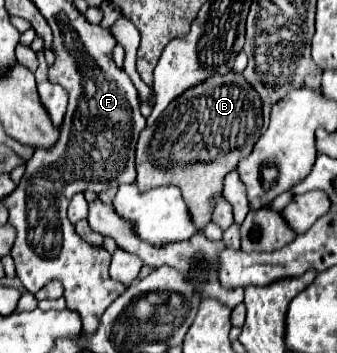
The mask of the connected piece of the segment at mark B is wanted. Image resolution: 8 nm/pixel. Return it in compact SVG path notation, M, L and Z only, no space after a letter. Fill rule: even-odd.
M233 71L215 75L171 101L159 119L141 131L137 141L135 183L141 191L177 185L193 225L203 231L211 221L211 195L223 189L223 177L237 167L239 159L253 151L253 145L261 135L261 125L261 99L245 77Z

